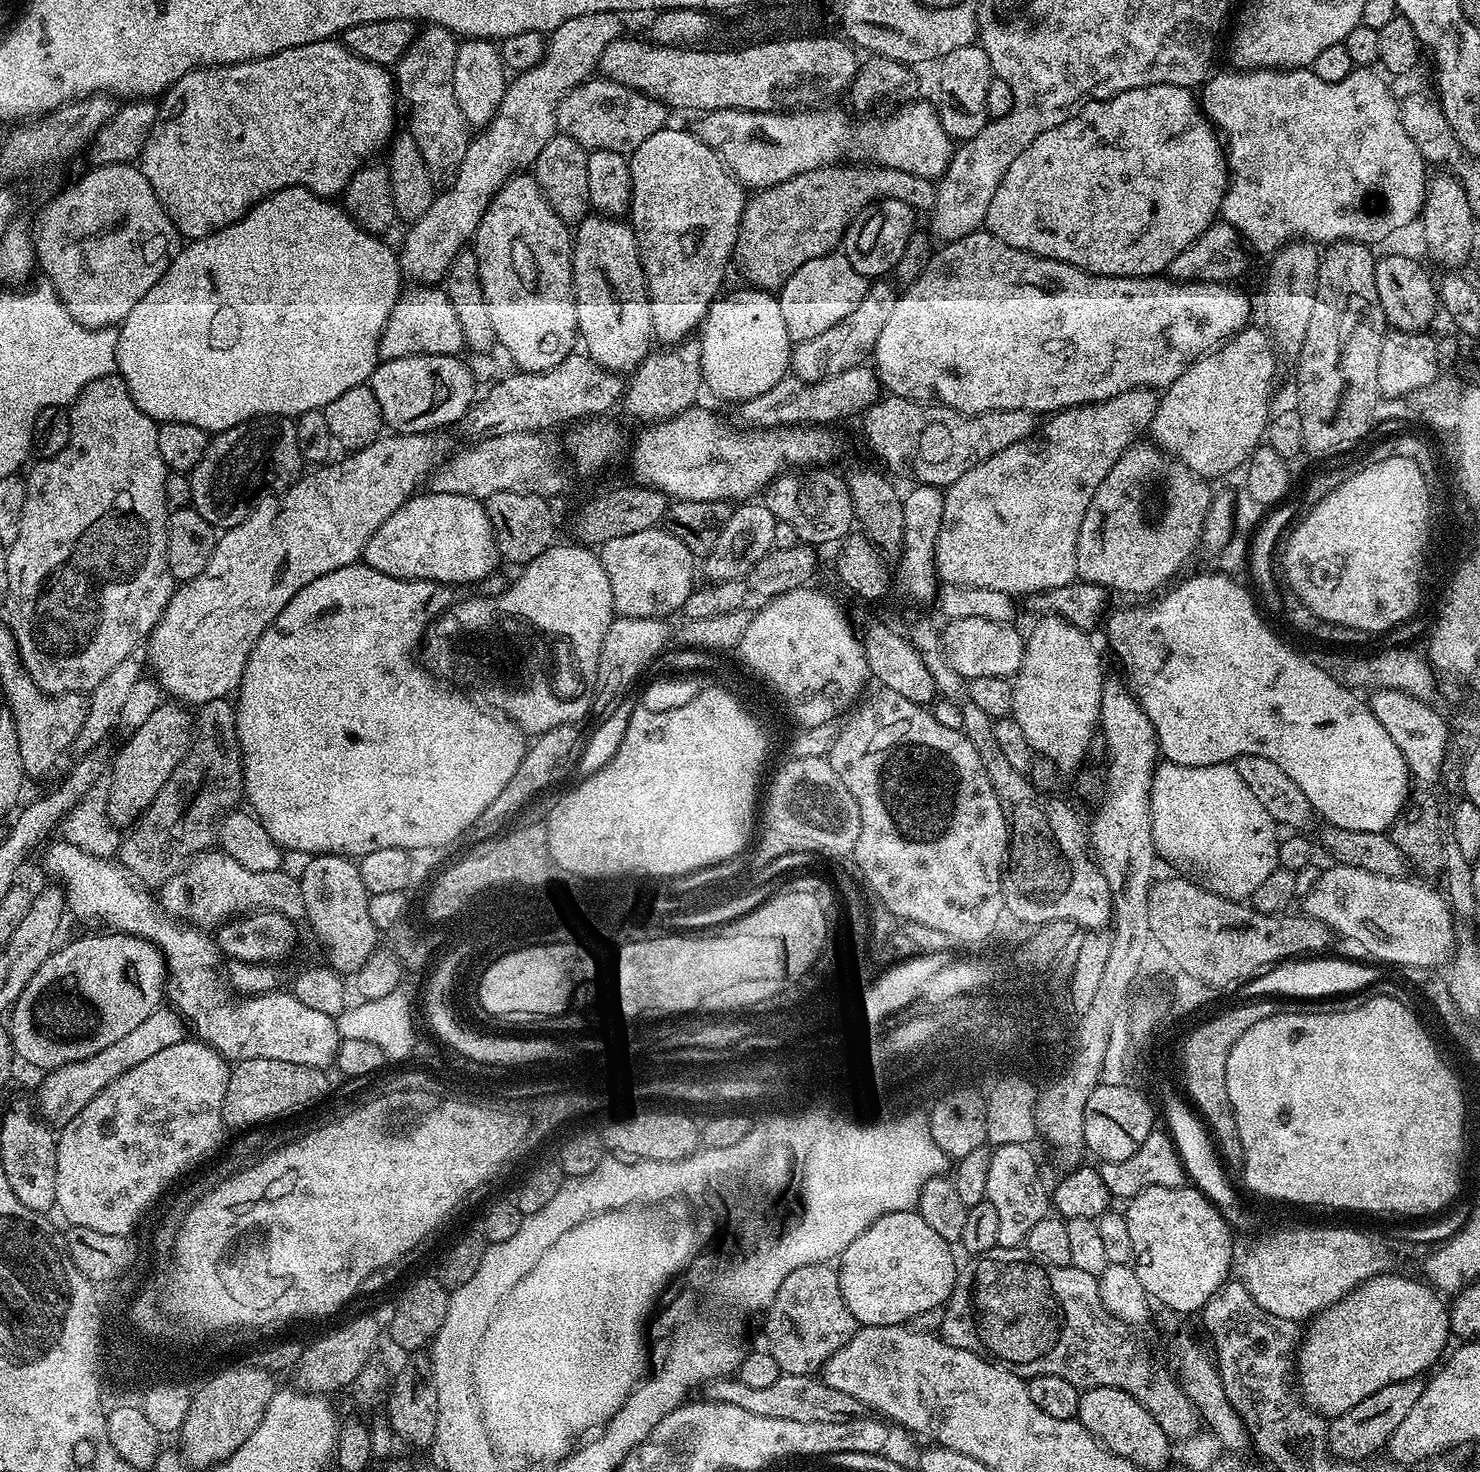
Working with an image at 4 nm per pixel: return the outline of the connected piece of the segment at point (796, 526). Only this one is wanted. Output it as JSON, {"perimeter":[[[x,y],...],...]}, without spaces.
{"perimeter":[[[808,466],[803,470],[785,470],[763,489],[762,502],[766,510],[770,510],[777,521],[791,526],[805,544],[821,546],[835,540],[840,542],[853,531],[856,516],[850,490],[845,477],[830,469],[828,466]]]}

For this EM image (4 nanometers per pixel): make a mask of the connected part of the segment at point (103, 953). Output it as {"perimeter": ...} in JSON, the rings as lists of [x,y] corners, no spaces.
{"perimeter":[[[104,930],[101,933],[101,936],[80,936],[77,940],[70,941],[65,948],[62,946],[55,949],[51,956],[48,956],[46,962],[33,974],[23,992],[19,994],[18,999],[12,1005],[9,1013],[9,1016],[11,1016],[8,1029],[12,1044],[15,1046],[16,1055],[23,1063],[26,1061],[30,1065],[42,1069],[42,1072],[49,1072],[58,1066],[90,1058],[98,1050],[106,1050],[106,1046],[110,1046],[111,1043],[118,1042],[118,1038],[130,1034],[130,1030],[134,1030],[143,1019],[148,1018],[155,1008],[161,1007],[166,996],[166,965],[164,955],[160,953],[160,949],[140,936],[128,936],[125,932],[111,930]]]}

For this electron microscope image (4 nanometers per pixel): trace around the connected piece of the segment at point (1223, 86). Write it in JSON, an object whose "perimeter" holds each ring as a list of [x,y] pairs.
{"perimeter":[[[1353,67],[1352,73],[1346,78],[1342,78],[1342,82],[1322,82],[1322,78],[1318,78],[1318,74],[1314,74],[1308,68],[1281,68],[1279,70],[1250,68],[1227,71],[1220,73],[1217,71],[1203,85],[1198,96],[1198,103],[1204,115],[1207,116],[1209,124],[1222,137],[1222,147],[1228,161],[1228,189],[1224,191],[1220,216],[1223,223],[1229,224],[1253,253],[1255,253],[1254,251],[1265,252],[1265,254],[1274,253],[1293,238],[1299,238],[1304,242],[1315,242],[1320,246],[1334,244],[1337,240],[1354,240],[1357,244],[1375,246],[1392,230],[1407,229],[1411,221],[1419,217],[1424,204],[1426,162],[1422,158],[1418,146],[1414,146],[1414,142],[1410,142],[1410,134],[1406,134],[1406,130],[1402,130],[1400,104],[1392,97],[1392,92],[1388,89],[1387,82],[1389,83],[1389,81],[1379,71],[1372,68]]]}

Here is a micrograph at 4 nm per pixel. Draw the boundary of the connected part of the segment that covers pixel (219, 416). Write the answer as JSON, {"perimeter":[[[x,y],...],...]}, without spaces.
{"perimeter":[[[283,188],[274,194],[270,194],[265,200],[260,200],[249,208],[242,219],[235,220],[230,226],[220,228],[210,235],[202,237],[200,240],[193,240],[185,243],[181,247],[179,254],[174,258],[174,262],[170,262],[170,266],[166,270],[166,274],[154,286],[150,286],[150,290],[146,290],[146,295],[134,305],[134,310],[130,310],[130,314],[126,314],[126,318],[118,325],[118,350],[116,351],[116,372],[126,382],[126,386],[130,390],[130,398],[134,398],[134,402],[140,410],[142,410],[150,419],[160,424],[169,424],[170,422],[190,422],[190,426],[198,426],[202,431],[209,434],[217,432],[225,432],[234,426],[246,422],[247,420],[255,420],[257,416],[283,416],[285,418],[295,418],[306,414],[307,412],[318,412],[324,409],[330,402],[334,402],[334,398],[342,398],[342,394],[346,394],[346,390],[354,390],[354,386],[359,384],[367,385],[372,377],[380,360],[380,339],[382,338],[382,330],[386,326],[386,322],[390,318],[390,314],[394,310],[394,306],[398,302],[402,291],[402,273],[400,271],[400,257],[388,244],[383,244],[379,235],[367,232],[361,228],[348,211],[344,209],[335,199],[316,196],[309,188]]]}

